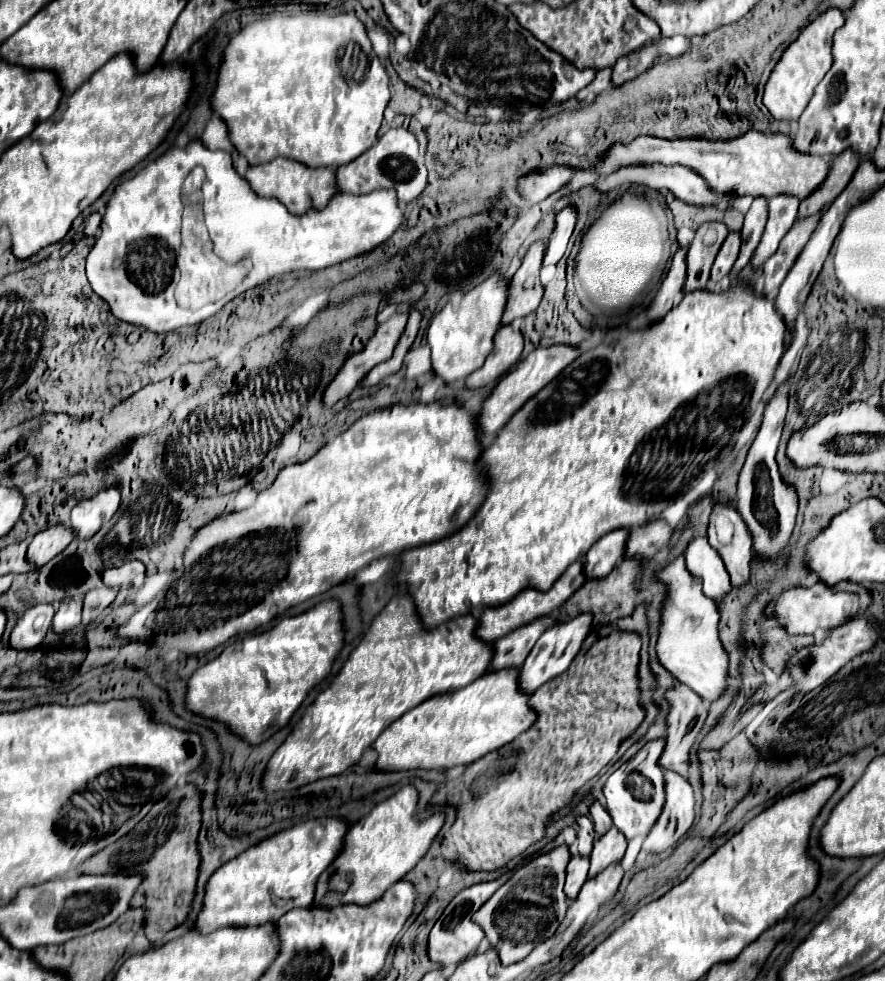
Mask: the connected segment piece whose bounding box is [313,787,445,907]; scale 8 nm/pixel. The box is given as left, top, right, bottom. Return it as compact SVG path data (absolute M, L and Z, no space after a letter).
M403 787L397 795L375 805L365 817L361 817L343 837L343 847L335 861L319 875L315 885L315 907L337 907L337 905L369 905L383 897L383 893L405 877L421 857L427 853L433 837L443 827L443 815L435 813L427 821L419 823L413 819L417 807L417 791Z

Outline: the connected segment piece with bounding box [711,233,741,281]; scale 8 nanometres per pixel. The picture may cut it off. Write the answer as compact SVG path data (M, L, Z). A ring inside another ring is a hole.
M733 233L733 235L727 235L725 243L721 245L719 249L719 255L713 263L713 269L711 269L711 281L721 281L733 267L737 255L739 255L739 247L741 247L741 235L739 233Z

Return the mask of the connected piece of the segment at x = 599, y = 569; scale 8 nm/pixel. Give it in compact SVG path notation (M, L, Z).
M613 531L609 535L603 535L585 555L583 561L583 575L587 579L601 579L609 571L613 571L615 563L623 559L625 549L625 531Z

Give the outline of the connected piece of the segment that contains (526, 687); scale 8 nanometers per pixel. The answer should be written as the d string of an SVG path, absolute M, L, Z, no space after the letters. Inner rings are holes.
M579 615L575 619L569 619L567 623L559 623L555 627L549 627L533 645L533 649L529 651L527 659L523 661L523 665L519 667L517 673L517 683L519 683L519 691L523 693L533 693L537 687L541 687L543 683L547 683L549 679L553 679L555 675L561 675L561 671L565 671L569 667L569 663L575 659L577 651L581 649L581 643L585 641L585 635L589 633L591 623L589 623L589 615Z

